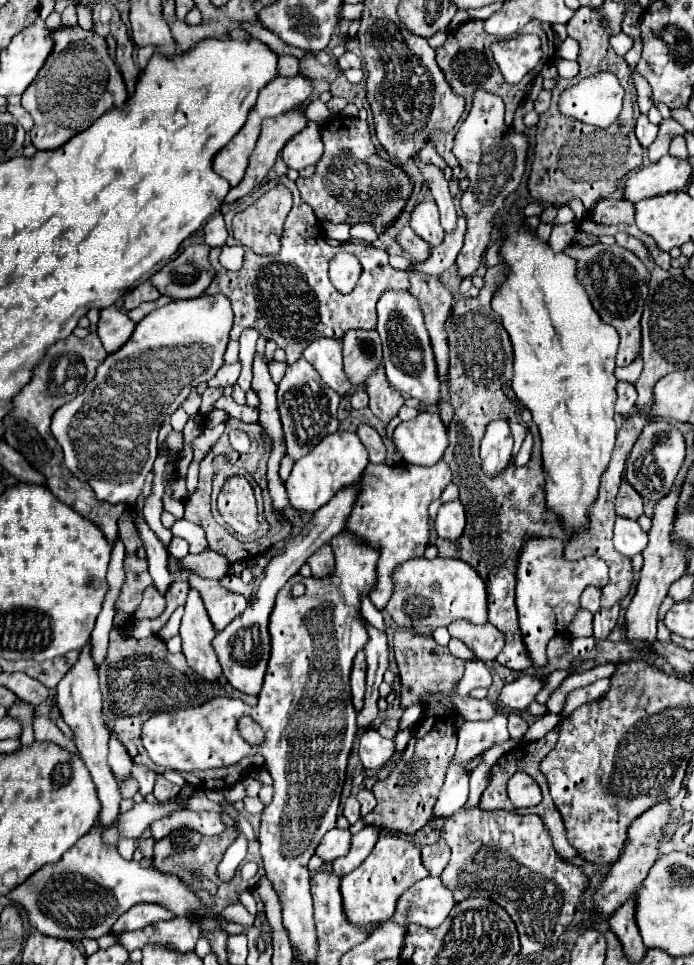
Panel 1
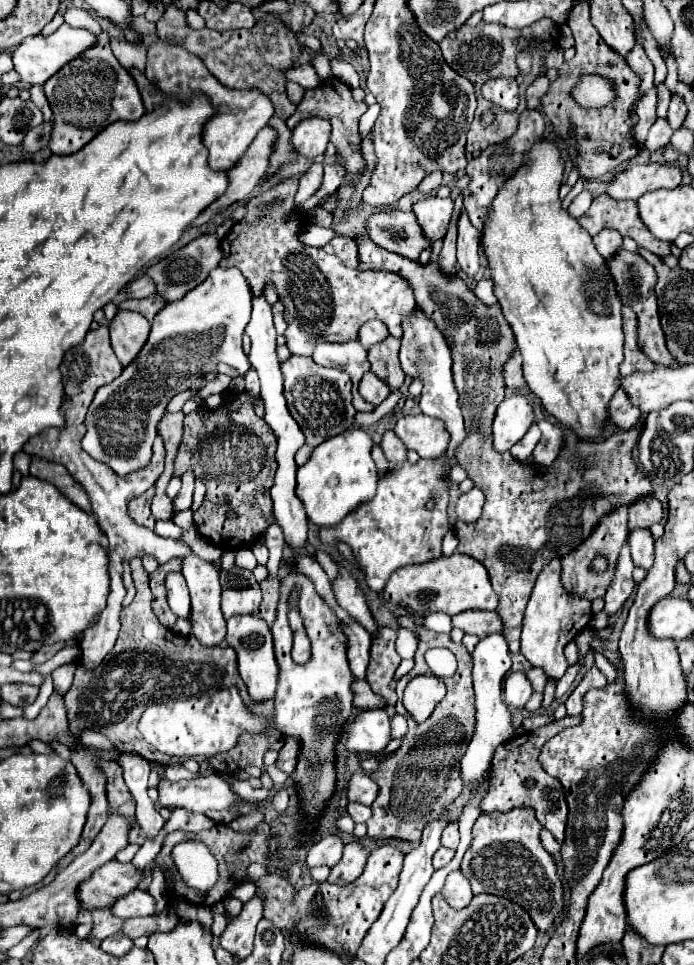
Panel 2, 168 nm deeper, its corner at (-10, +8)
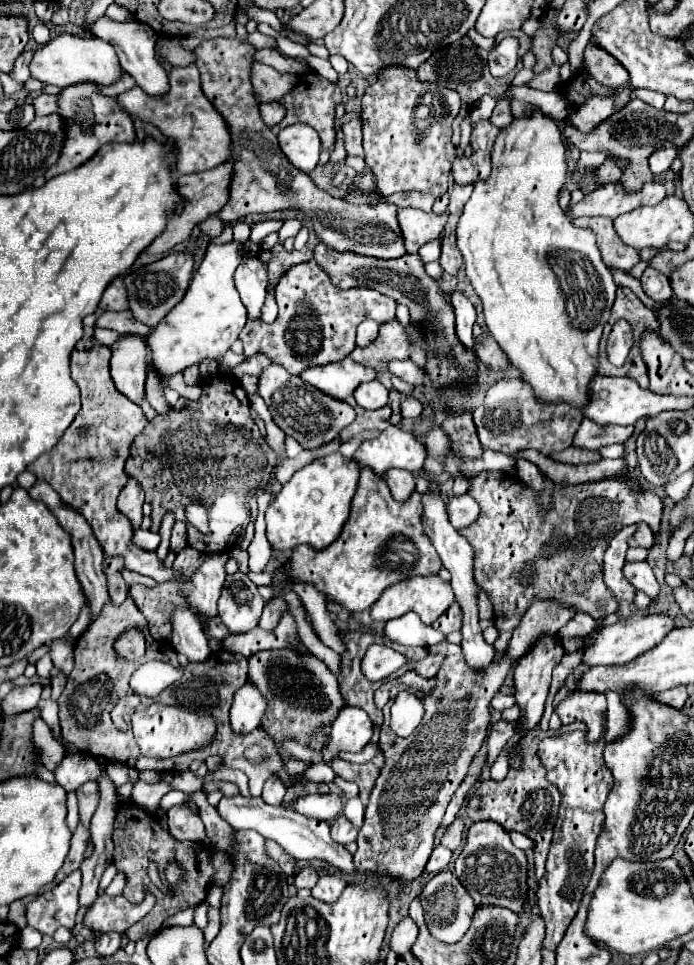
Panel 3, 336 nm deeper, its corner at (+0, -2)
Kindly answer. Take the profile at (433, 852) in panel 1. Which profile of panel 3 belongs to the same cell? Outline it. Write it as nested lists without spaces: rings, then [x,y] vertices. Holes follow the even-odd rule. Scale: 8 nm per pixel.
[[[457,814],[455,820],[453,820],[453,824],[441,836],[441,844],[447,846],[447,848],[451,848],[451,850],[455,850],[461,844],[461,840],[463,840],[463,826],[465,826],[465,818]]]

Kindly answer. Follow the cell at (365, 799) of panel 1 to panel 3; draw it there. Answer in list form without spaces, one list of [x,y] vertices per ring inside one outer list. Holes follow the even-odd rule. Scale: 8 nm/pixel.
[[[307,794],[295,798],[295,812],[317,818],[317,820],[335,820],[343,810],[343,798],[339,794]]]

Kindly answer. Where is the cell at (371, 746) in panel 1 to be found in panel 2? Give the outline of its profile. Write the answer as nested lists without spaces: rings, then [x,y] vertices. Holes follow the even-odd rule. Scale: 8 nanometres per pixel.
[[[363,710],[349,724],[345,746],[351,752],[381,752],[391,740],[391,722],[385,710]]]

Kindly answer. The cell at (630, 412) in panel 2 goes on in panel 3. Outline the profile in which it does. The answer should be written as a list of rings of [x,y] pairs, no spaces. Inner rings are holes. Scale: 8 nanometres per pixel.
[[[583,420],[575,438],[573,446],[585,450],[599,450],[609,444],[625,442],[633,434],[633,426],[597,426],[591,420]]]

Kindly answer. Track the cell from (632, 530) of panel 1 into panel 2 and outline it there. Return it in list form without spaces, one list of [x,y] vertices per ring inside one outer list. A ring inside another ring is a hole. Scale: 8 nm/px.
[[[649,528],[643,530],[631,530],[627,536],[627,544],[631,550],[631,558],[635,562],[635,566],[641,566],[645,570],[649,570],[653,566],[653,534]]]

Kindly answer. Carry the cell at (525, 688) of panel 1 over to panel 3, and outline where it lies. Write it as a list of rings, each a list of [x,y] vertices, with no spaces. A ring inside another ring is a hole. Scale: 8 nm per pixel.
[[[497,694],[493,700],[491,700],[491,706],[495,710],[505,710],[505,708],[511,708],[515,704],[515,698],[511,694]]]

